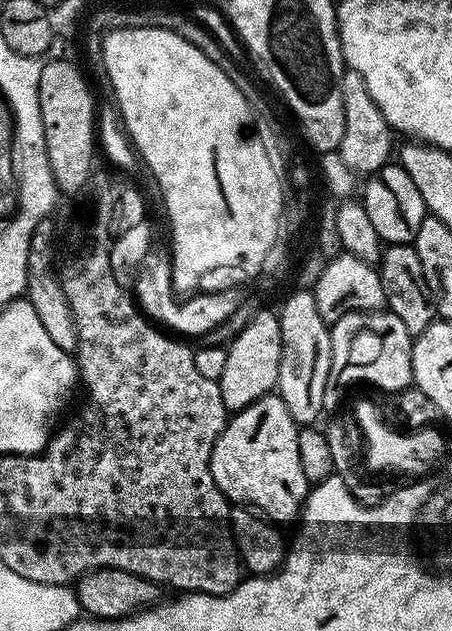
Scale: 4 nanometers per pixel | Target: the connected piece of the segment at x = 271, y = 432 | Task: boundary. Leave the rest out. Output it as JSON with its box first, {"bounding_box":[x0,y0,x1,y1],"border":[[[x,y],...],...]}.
{"bounding_box":[210,394,310,525],"border":[[[279,394],[263,395],[258,401],[246,405],[246,409],[235,412],[224,424],[224,431],[212,450],[210,473],[229,501],[255,509],[265,519],[285,525],[291,519],[299,520],[308,500],[310,484],[306,473],[302,473],[302,460],[298,458],[298,433],[300,427],[290,417],[290,409],[280,399]]]}

